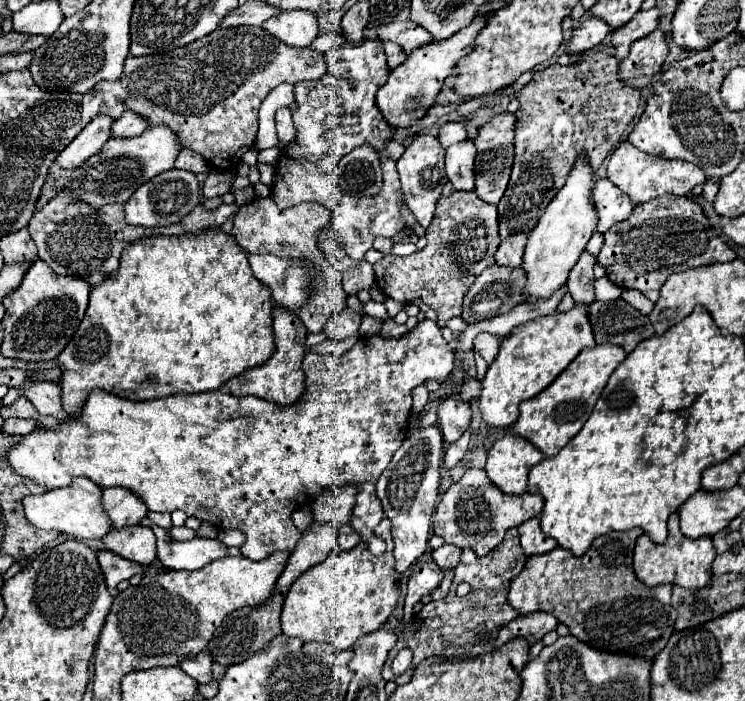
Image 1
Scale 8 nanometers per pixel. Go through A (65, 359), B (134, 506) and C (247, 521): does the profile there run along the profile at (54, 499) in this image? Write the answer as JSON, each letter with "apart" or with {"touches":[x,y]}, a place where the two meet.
{"A":"apart","B":{"touches":[105,510]},"C":{"touches":[76,477]}}

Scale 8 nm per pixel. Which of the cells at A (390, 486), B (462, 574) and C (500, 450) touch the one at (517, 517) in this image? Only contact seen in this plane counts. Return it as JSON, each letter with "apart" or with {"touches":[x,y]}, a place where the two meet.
{"A":{"touches":[433,514]},"B":{"touches":[493,548]},"C":{"touches":[499,488]}}

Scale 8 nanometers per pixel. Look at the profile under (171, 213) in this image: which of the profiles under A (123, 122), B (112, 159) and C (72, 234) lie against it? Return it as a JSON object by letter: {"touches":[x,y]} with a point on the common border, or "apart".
{"A":"apart","B":{"touches":[147,181]},"C":{"touches":[136,225]}}

